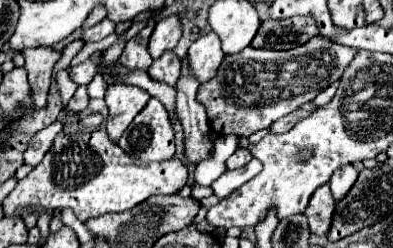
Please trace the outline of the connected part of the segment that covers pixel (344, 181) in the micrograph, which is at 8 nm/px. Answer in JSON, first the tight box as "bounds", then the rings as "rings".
{"bounds":[329,165,357,201],"rings":[[[347,165],[347,167],[341,167],[333,173],[331,181],[329,181],[329,187],[331,187],[331,193],[333,193],[333,199],[335,201],[341,201],[345,197],[345,193],[353,187],[353,183],[357,181],[357,169],[353,165]]]}

